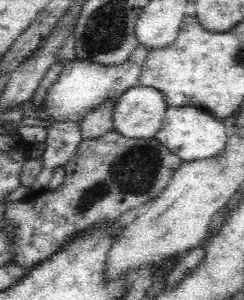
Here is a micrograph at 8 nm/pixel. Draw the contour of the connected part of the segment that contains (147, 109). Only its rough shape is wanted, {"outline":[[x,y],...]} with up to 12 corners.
{"outline":[[136,83],[118,97],[112,128],[153,138],[167,108],[159,90]]}

